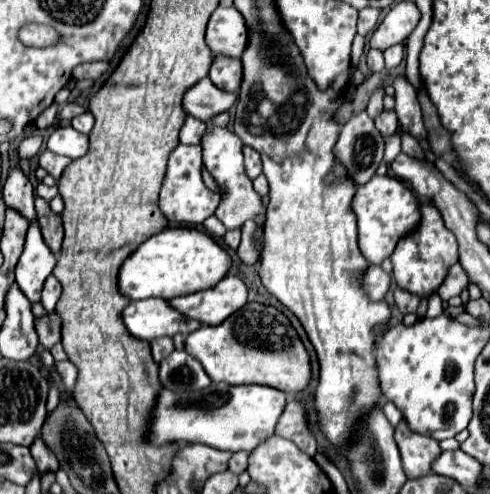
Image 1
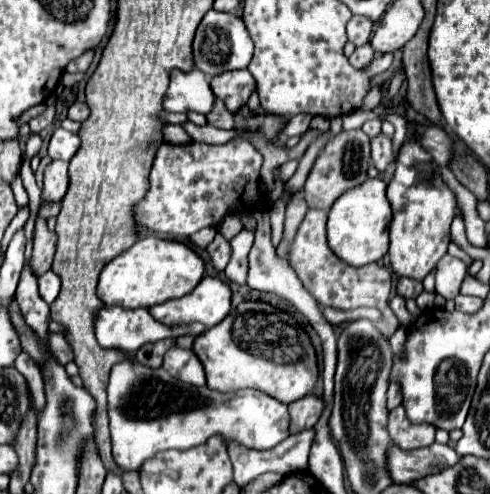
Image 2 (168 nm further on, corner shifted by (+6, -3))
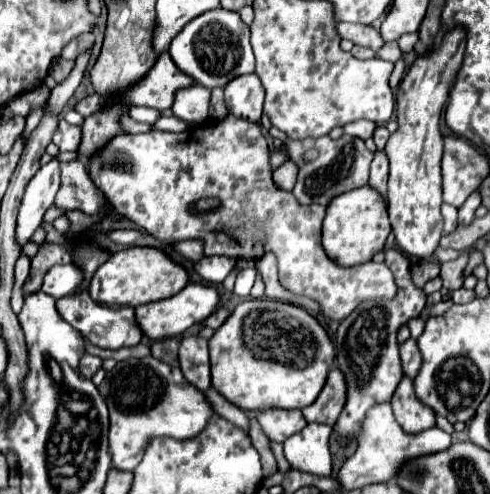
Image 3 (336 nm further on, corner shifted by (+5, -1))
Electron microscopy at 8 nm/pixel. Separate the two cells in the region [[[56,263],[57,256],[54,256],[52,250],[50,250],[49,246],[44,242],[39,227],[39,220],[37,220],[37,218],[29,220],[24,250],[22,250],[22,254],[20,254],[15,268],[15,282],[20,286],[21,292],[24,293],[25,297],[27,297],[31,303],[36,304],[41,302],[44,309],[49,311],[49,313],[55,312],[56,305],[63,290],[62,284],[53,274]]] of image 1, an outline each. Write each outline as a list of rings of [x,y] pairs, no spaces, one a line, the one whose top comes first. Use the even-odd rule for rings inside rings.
[[[37,218],[29,220],[24,250],[20,254],[14,276],[21,292],[31,303],[41,302],[44,283],[46,278],[53,274],[56,263],[57,256],[54,256],[44,242],[39,220]]]
[[[50,274],[43,286],[41,292],[41,304],[44,306],[44,309],[49,311],[49,313],[55,312],[56,305],[62,294],[62,284],[58,281],[57,277],[54,274]]]

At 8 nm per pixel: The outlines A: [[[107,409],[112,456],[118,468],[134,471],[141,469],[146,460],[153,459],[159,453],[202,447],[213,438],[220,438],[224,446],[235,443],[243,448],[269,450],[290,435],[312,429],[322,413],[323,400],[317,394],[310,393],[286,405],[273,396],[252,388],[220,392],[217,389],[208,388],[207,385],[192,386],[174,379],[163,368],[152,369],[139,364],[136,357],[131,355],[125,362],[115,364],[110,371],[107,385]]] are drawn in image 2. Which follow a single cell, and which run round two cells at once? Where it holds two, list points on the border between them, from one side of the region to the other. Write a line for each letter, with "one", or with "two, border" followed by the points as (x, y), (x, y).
A: two, border (287, 405), (288, 431), (291, 434)

